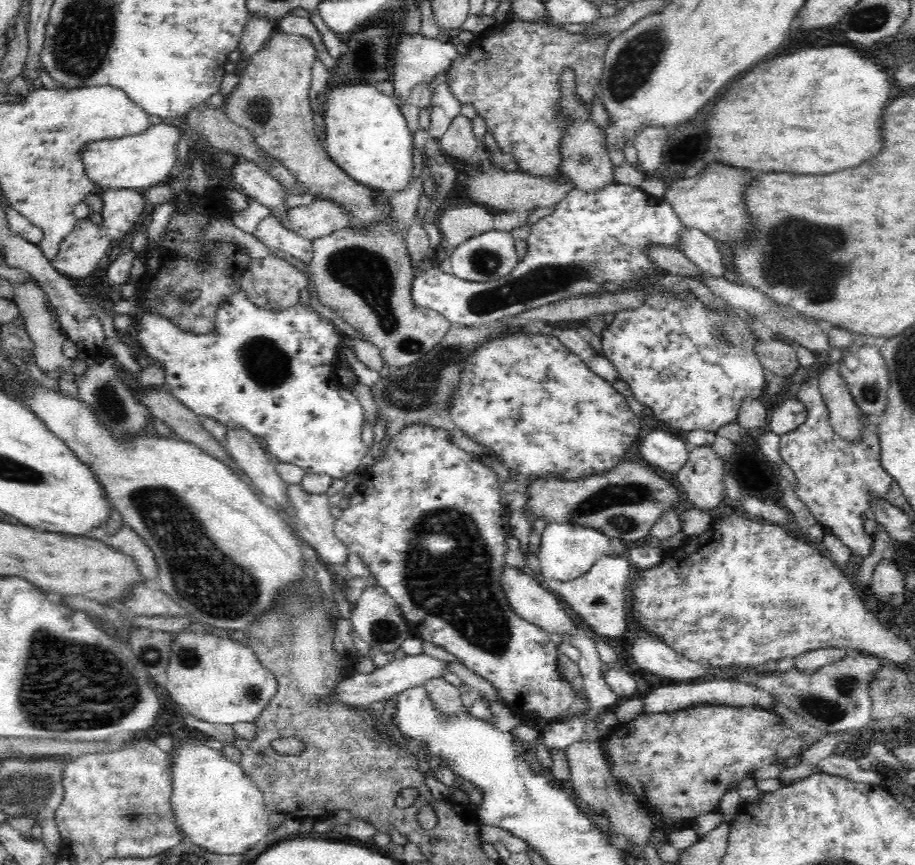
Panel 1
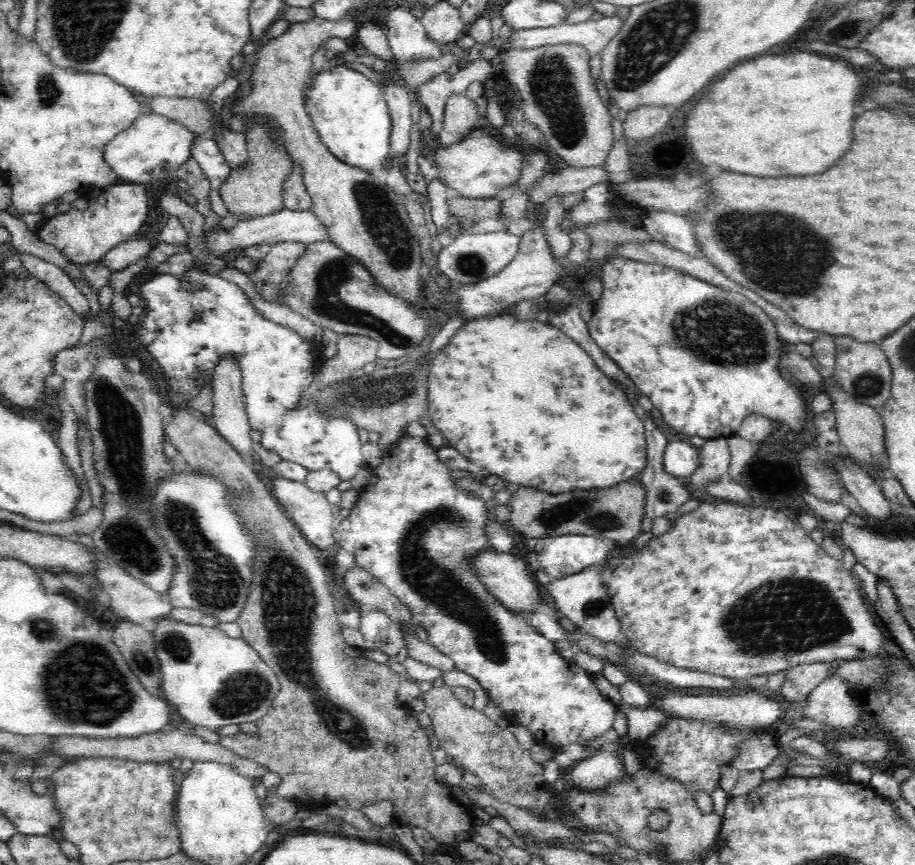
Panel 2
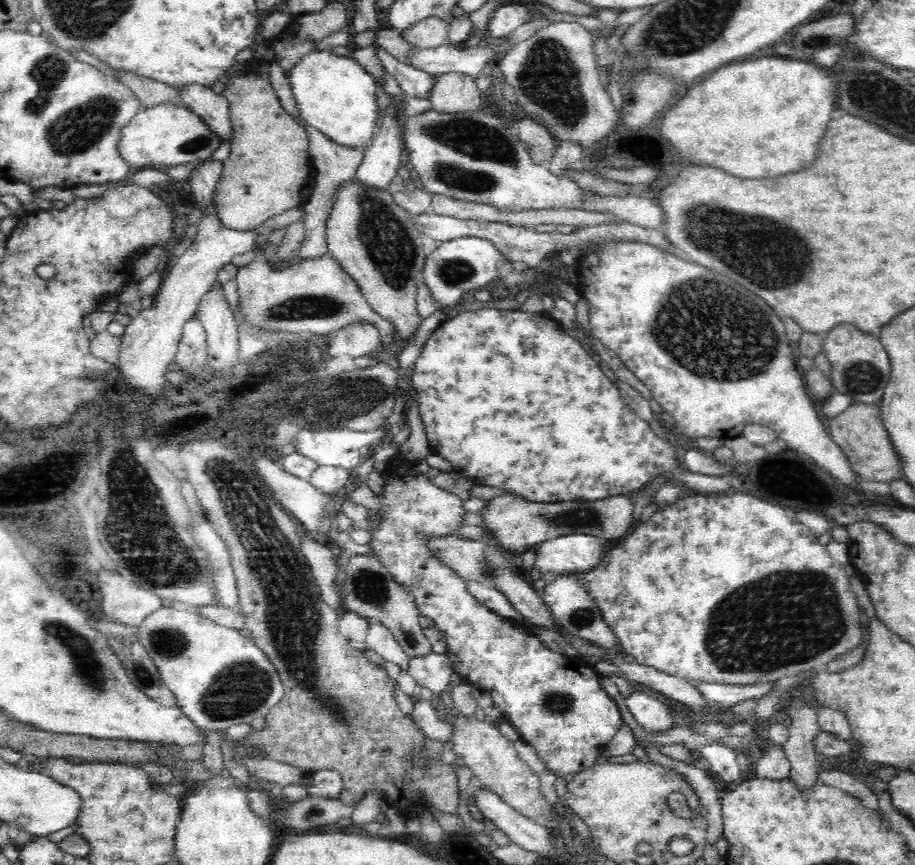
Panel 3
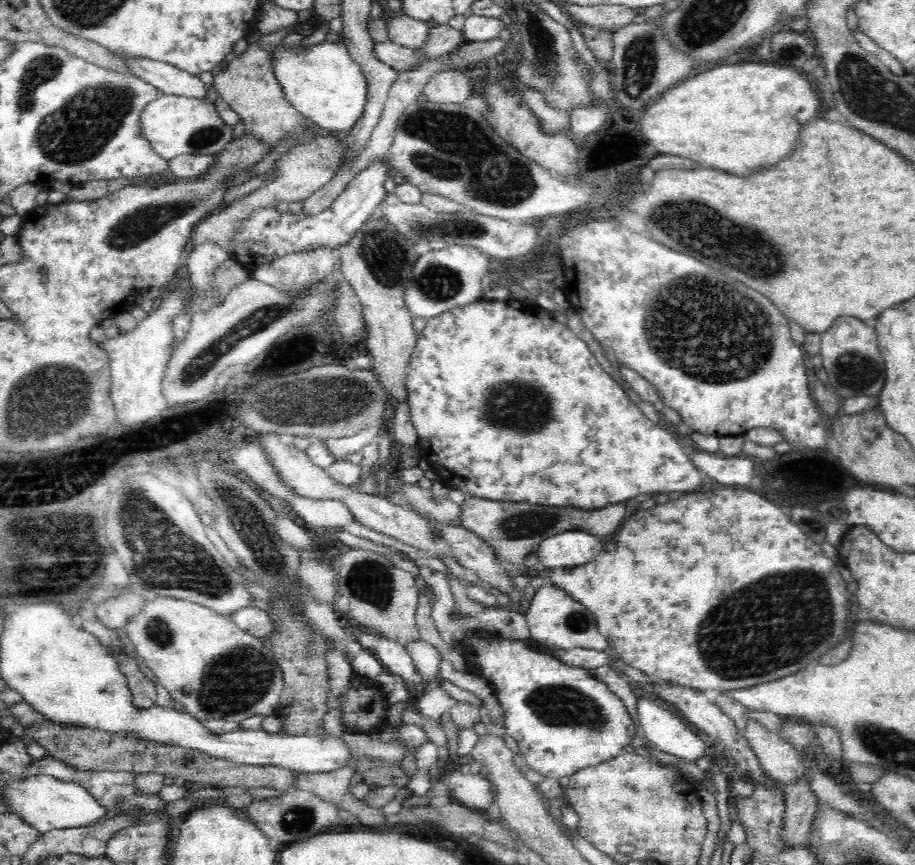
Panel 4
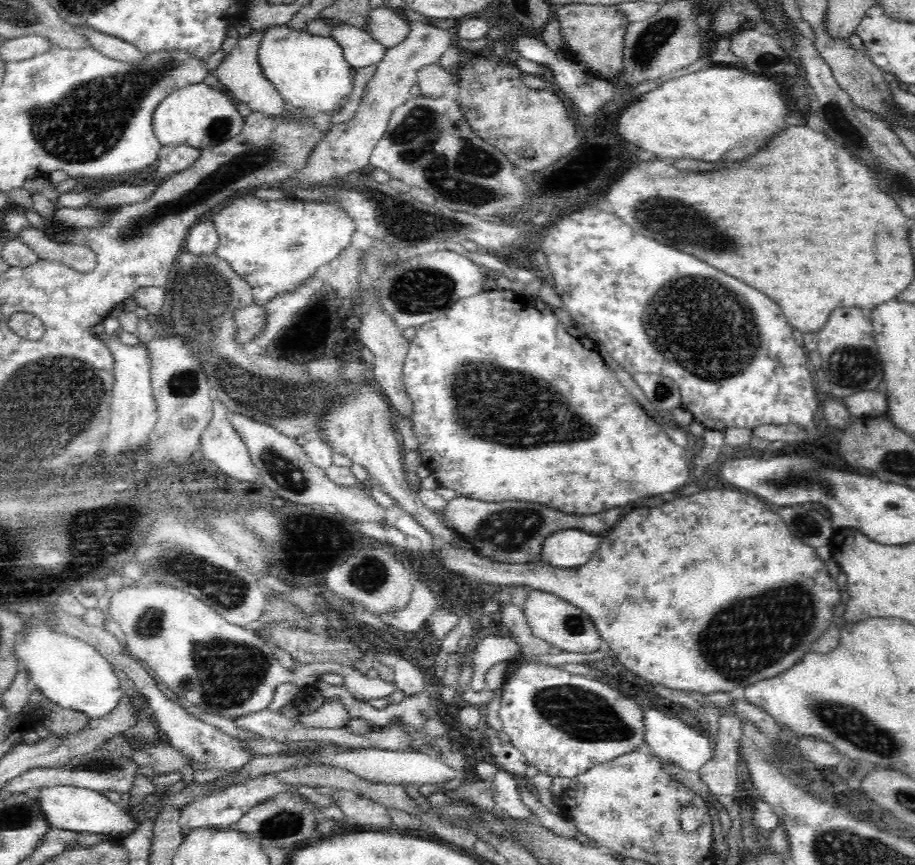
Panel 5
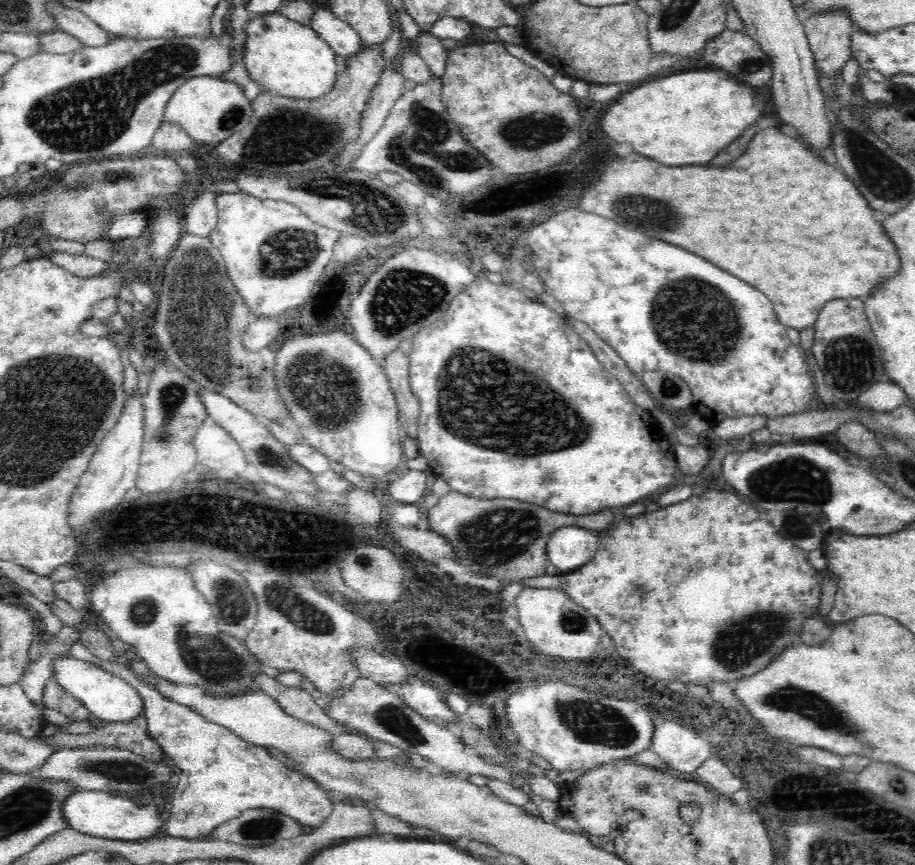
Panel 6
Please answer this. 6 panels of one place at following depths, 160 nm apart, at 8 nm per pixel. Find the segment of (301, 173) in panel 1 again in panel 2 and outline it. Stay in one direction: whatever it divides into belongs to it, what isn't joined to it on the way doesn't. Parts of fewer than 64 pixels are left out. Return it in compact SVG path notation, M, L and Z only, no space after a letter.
M359 13L338 23L320 18L291 24L289 30L272 38L256 55L250 79L252 92L235 101L231 112L238 117L268 116L284 130L283 144L293 166L301 168L303 183L313 202L312 210L328 229L328 240L358 259L372 273L374 281L412 307L423 305L423 281L420 265L423 232L413 225L400 196L386 185L383 175L366 172L342 163L321 141L304 101L307 84L313 78L312 56L326 42L337 36L349 42L360 28Z

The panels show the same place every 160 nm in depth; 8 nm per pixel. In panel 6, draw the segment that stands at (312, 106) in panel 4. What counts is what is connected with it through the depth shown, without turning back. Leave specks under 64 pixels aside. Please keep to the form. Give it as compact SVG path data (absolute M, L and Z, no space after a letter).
M274 12L255 16L250 21L246 32L248 38L244 46L244 64L250 79L261 88L261 93L314 100L314 98L328 95L328 92L331 92L336 85L339 76L335 60L336 54L324 40L320 39L320 36L317 36L317 33L310 26L304 26L279 12Z

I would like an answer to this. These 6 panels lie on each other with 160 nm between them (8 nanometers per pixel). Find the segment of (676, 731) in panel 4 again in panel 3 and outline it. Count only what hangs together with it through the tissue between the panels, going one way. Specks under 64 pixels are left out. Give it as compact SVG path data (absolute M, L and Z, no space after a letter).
M634 691L625 698L625 702L635 720L648 731L660 732L676 726L676 718L660 699Z

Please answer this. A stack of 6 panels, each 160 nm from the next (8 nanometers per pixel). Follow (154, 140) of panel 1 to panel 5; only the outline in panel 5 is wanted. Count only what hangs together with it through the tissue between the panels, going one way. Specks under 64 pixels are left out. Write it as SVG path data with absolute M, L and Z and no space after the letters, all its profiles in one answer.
M197 83L180 88L158 103L153 114L153 131L164 146L186 144L204 150L216 147L242 132L245 118L238 111L239 104L226 91Z

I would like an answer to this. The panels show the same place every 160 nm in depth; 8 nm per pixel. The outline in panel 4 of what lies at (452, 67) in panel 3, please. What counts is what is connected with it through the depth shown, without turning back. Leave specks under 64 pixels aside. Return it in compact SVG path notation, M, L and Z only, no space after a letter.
M394 42L376 43L374 46L374 55L377 60L382 60L388 66L397 71L416 70L422 64L431 61L431 58L423 56L419 50L406 48Z

